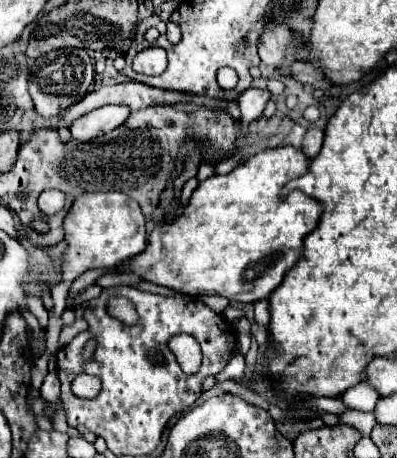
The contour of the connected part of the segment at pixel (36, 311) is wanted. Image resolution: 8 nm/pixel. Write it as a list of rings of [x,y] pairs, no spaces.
[[[30,294],[27,295],[27,306],[28,309],[37,317],[38,322],[43,330],[48,327],[49,314],[43,306],[42,301],[37,297],[32,297]]]

